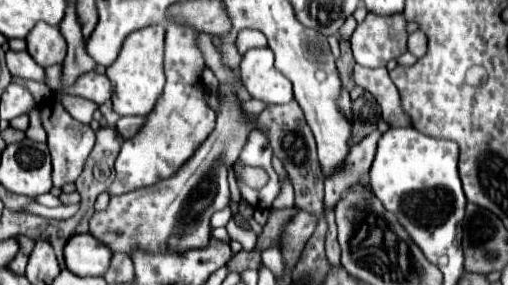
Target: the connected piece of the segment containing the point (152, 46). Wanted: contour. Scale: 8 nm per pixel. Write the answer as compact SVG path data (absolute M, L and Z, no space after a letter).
M152 25L138 29L126 37L126 43L122 45L122 51L118 53L118 59L106 67L106 75L112 83L112 105L118 115L142 115L146 117L154 105L156 99L162 95L164 89L164 25Z

